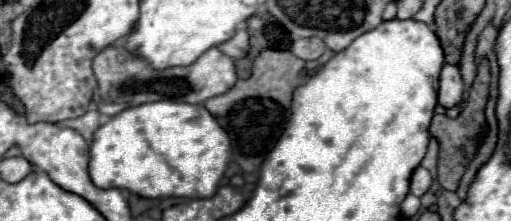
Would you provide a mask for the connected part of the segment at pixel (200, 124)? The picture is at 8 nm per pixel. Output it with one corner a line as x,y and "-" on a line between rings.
155,101
129,107
101,125
89,149
89,177
99,189
127,189
139,197
211,197
231,157
229,135
203,105

